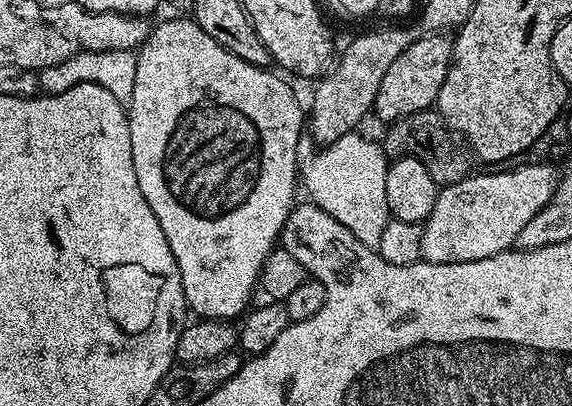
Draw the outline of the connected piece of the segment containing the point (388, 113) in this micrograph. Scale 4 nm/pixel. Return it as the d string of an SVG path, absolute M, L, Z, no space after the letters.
M423 33L415 38L401 57L389 65L385 77L381 77L381 89L377 89L373 115L390 125L401 117L409 117L409 113L428 110L438 100L441 85L445 85L445 77L451 68L452 46L452 36L447 33Z

